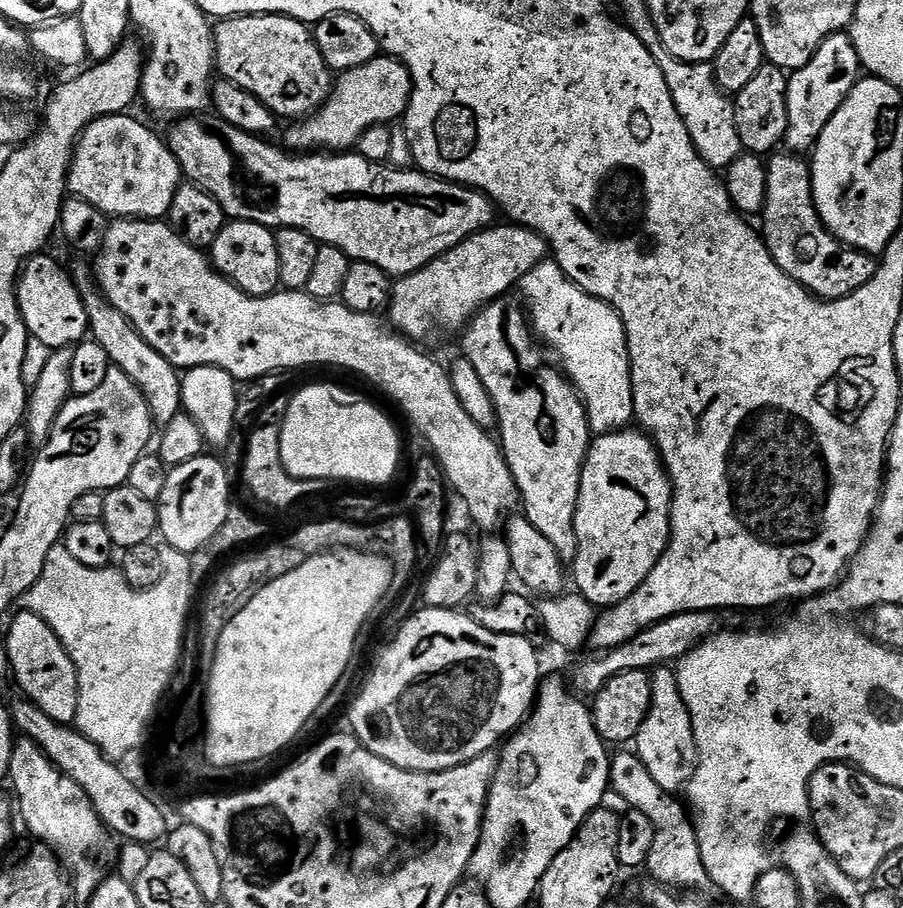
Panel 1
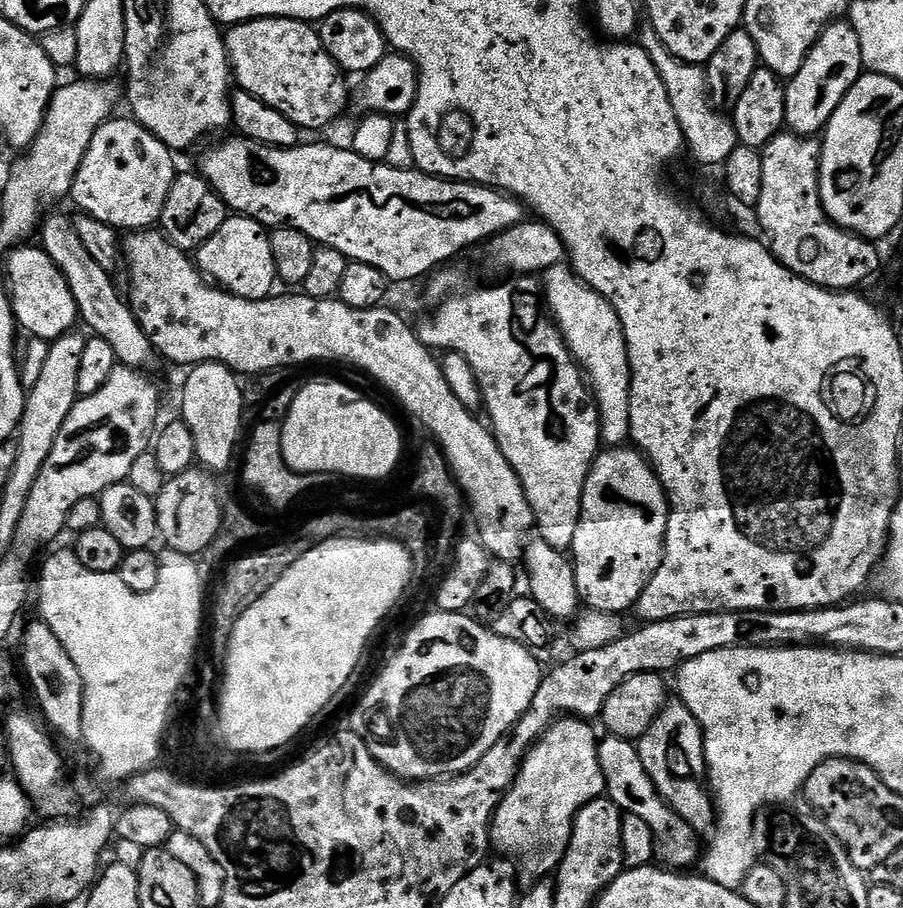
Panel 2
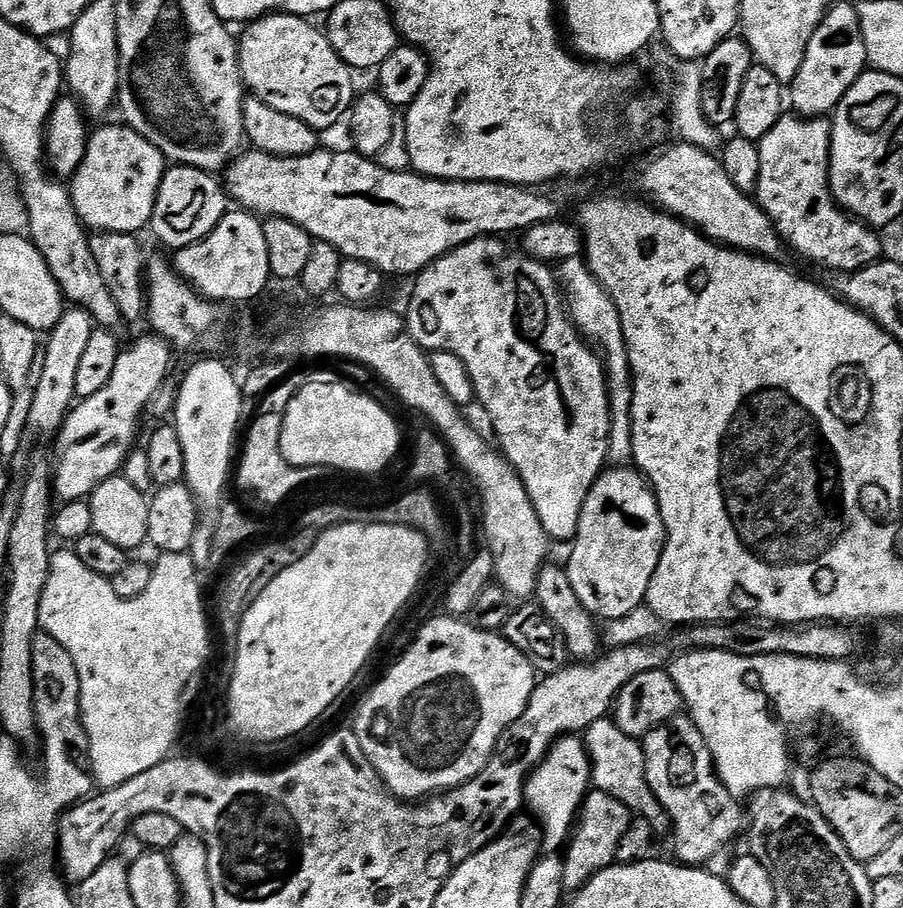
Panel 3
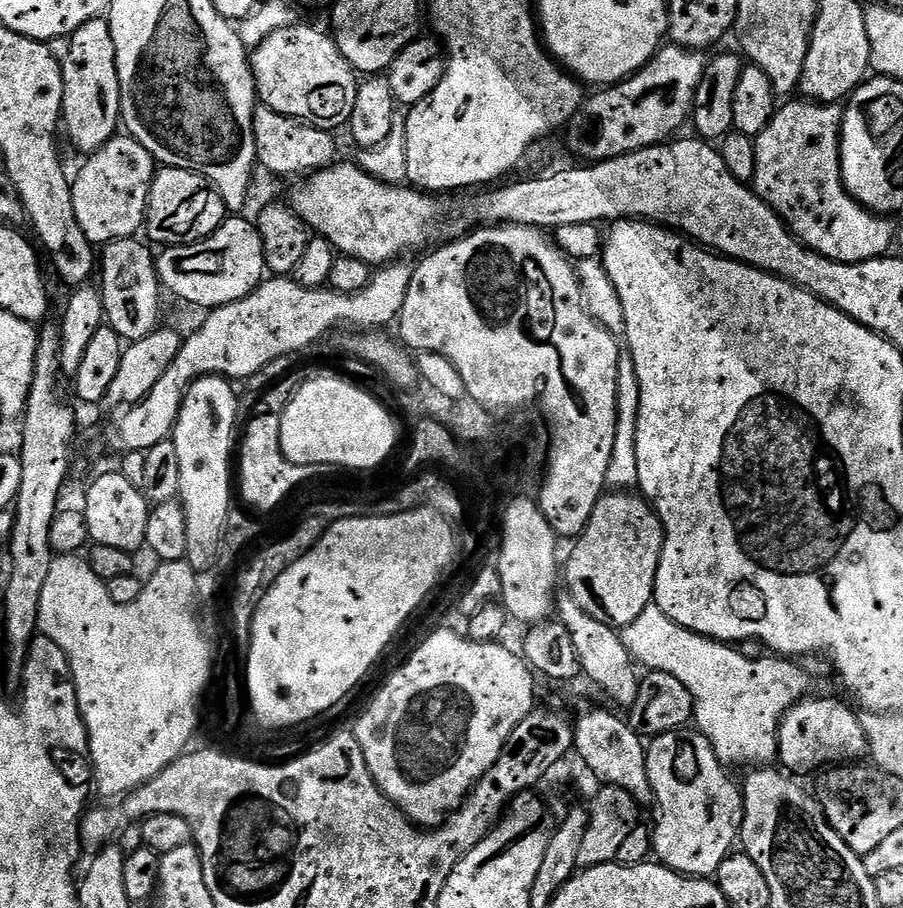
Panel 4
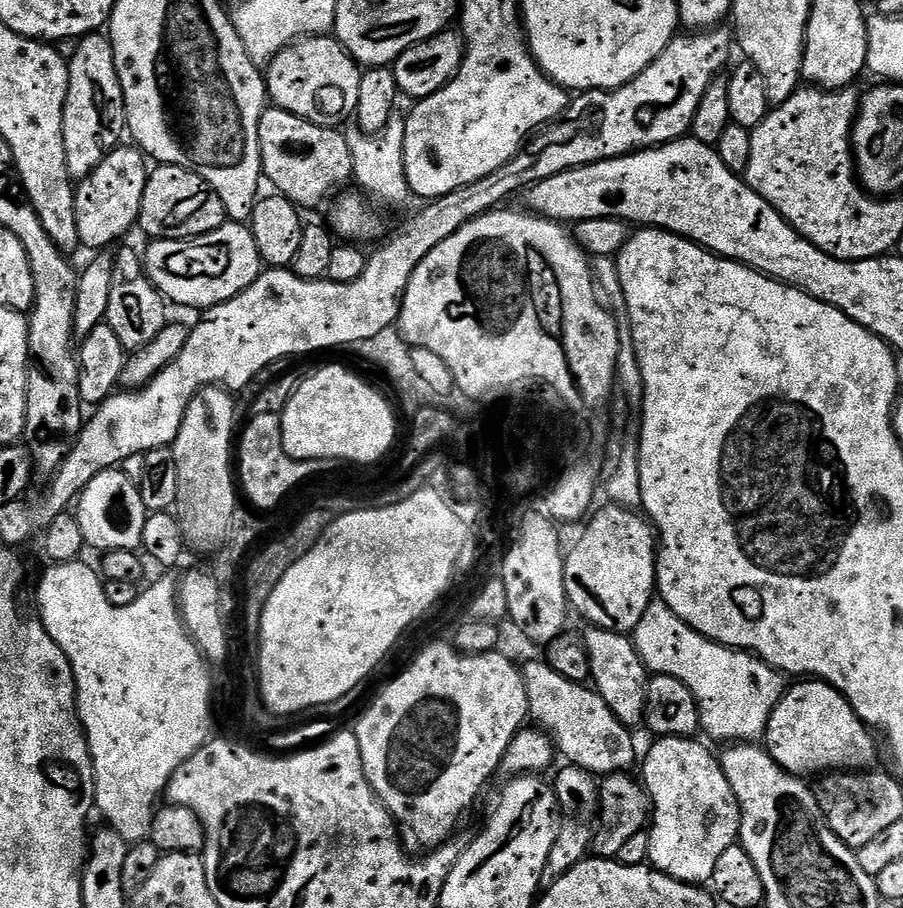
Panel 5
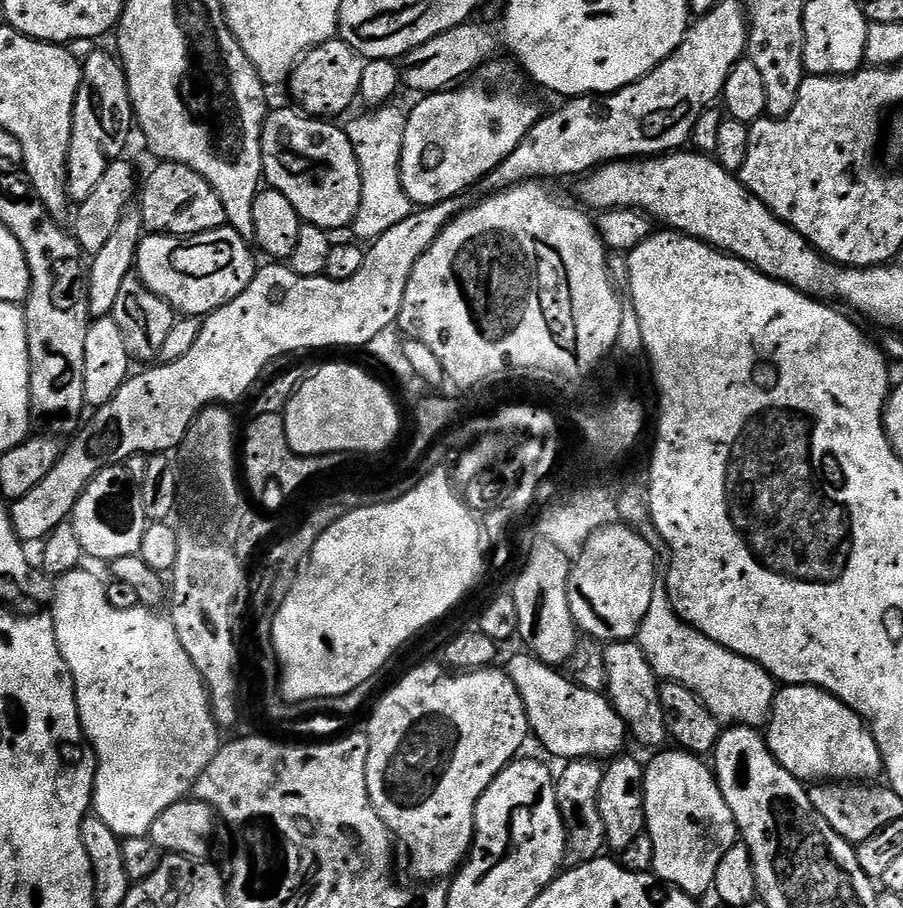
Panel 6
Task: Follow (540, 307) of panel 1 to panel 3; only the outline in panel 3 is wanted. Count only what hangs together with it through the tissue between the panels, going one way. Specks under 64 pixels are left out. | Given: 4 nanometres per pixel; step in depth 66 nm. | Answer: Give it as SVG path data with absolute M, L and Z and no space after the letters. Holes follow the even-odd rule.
M583 255L566 258L558 265L558 279L569 316L580 335L598 349L608 373L610 398L610 442L608 458L613 465L624 466L634 456L634 370L628 357L628 338L622 334L622 318L612 296L598 282L596 273L588 269Z

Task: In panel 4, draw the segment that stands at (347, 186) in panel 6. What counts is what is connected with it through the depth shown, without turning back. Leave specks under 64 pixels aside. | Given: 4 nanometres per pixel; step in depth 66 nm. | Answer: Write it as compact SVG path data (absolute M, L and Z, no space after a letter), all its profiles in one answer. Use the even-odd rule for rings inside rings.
M263 106L257 107L254 114L254 142L259 167L276 176L304 178L313 172L321 172L323 168L331 168L338 160L332 136L331 131L315 128L313 124L283 116Z

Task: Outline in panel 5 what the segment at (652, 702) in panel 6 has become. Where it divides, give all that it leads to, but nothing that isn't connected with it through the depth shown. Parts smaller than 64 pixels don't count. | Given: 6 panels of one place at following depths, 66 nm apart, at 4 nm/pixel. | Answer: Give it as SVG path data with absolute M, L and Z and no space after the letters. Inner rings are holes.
M595 626L587 629L589 632L582 636L582 643L588 651L590 658L590 670L592 671L590 680L595 691L600 693L600 697L610 706L614 715L625 724L629 730L635 729L635 724L643 725L646 720L646 709L648 706L648 682L650 673L647 664L644 663L643 656L638 654L635 643L625 633L611 632L605 628Z

